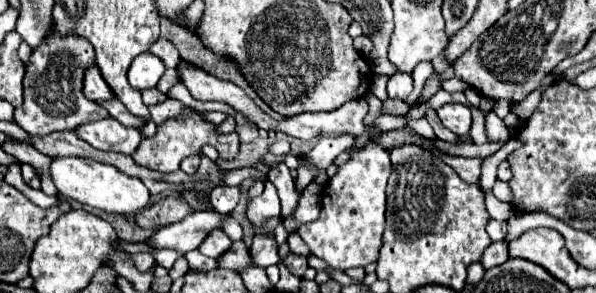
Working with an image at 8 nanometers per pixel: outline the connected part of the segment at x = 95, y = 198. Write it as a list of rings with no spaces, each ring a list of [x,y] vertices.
[[[73,156],[51,158],[49,174],[59,196],[77,200],[91,208],[99,208],[99,210],[115,212],[115,214],[135,214],[135,212],[141,212],[149,204],[149,190],[145,188],[145,184],[139,178],[119,172],[111,164],[101,164],[97,160],[73,158]]]

